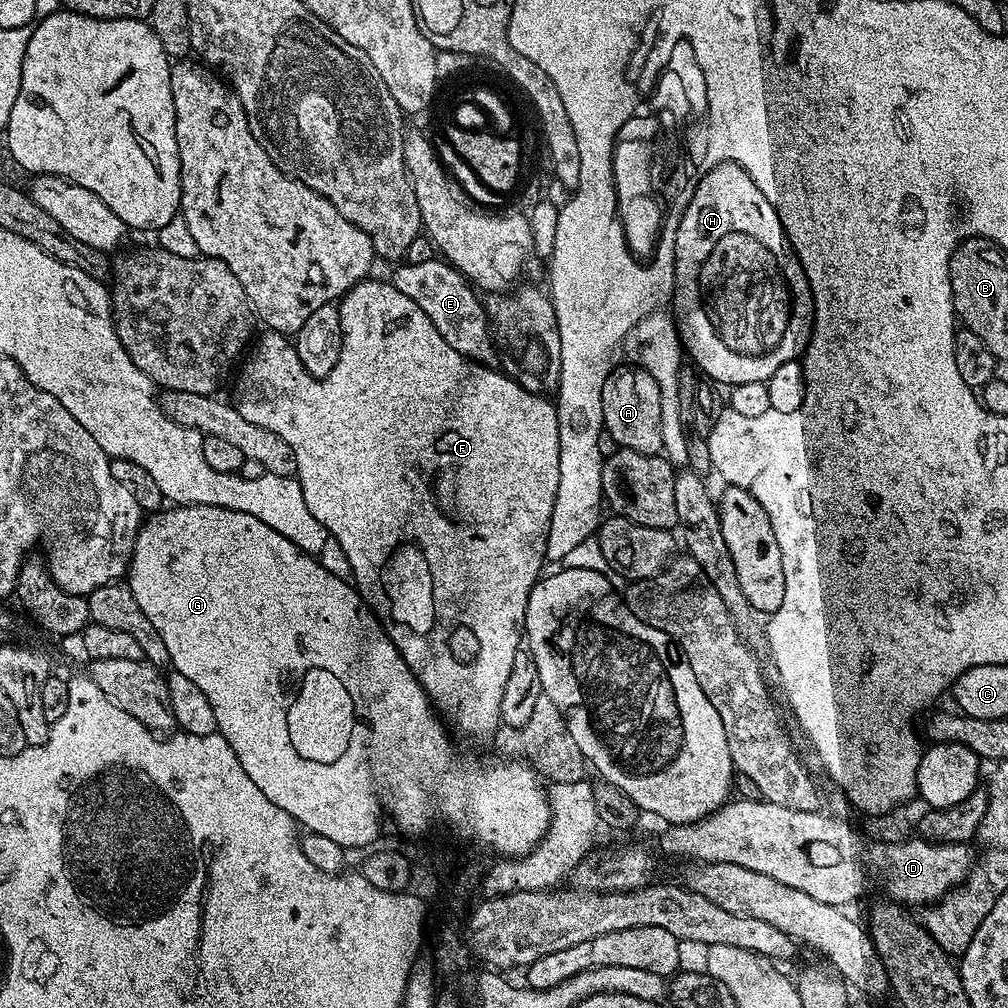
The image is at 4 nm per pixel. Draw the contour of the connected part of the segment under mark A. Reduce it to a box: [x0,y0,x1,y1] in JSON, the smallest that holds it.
[602,366,664,456]

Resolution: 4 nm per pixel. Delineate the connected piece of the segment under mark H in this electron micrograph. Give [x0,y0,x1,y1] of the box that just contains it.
[674,164,812,386]

